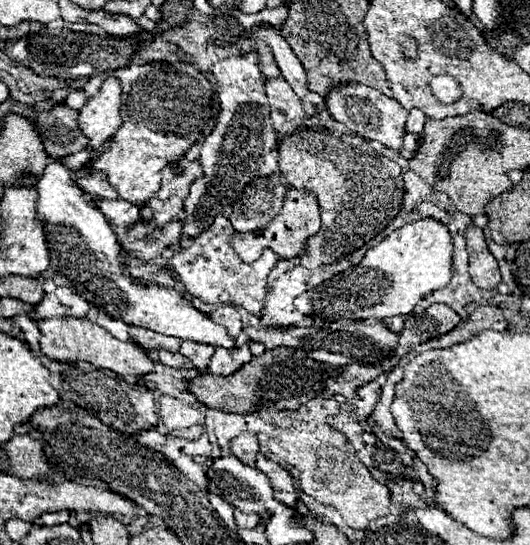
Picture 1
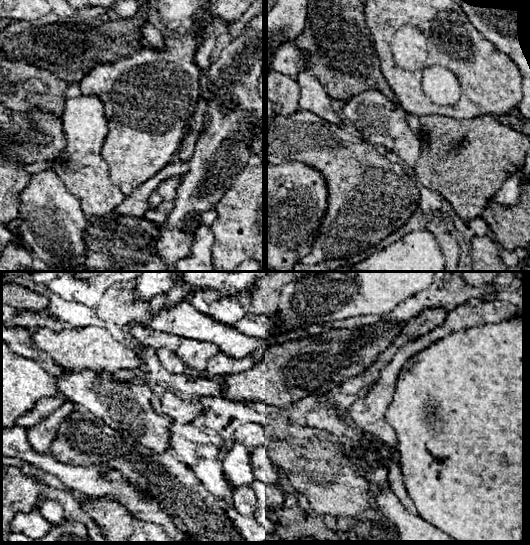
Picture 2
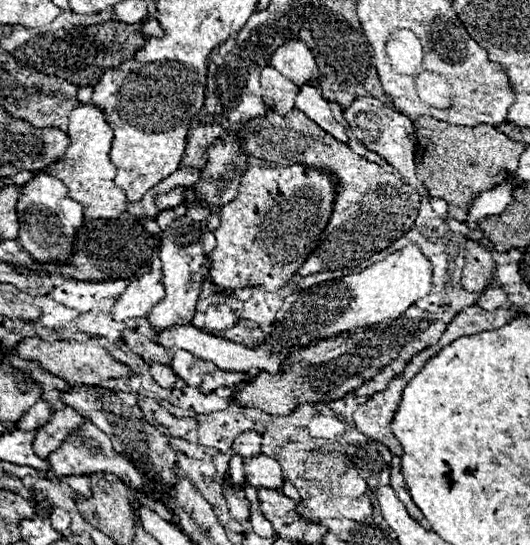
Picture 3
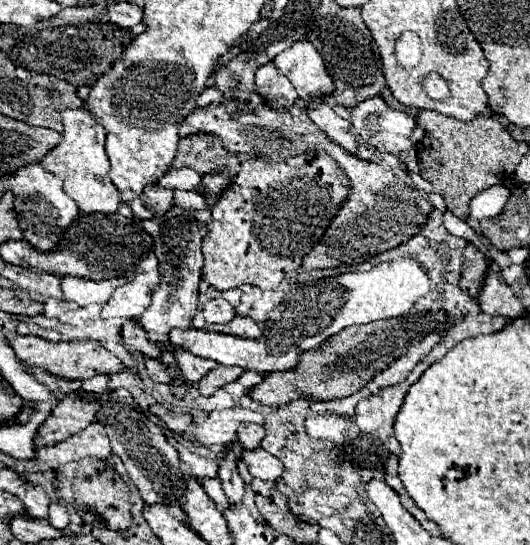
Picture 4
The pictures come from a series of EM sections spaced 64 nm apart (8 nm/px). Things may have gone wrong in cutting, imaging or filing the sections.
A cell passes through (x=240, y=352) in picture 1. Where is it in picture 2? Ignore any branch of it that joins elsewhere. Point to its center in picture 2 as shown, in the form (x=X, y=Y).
(x=223, y=365)

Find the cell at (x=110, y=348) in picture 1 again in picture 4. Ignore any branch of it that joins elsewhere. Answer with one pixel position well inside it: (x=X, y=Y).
(x=84, y=360)

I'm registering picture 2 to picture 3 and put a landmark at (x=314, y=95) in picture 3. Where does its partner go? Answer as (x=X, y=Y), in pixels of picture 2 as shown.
(x=319, y=93)

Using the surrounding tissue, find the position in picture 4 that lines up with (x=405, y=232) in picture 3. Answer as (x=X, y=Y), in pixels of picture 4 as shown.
(x=408, y=229)

